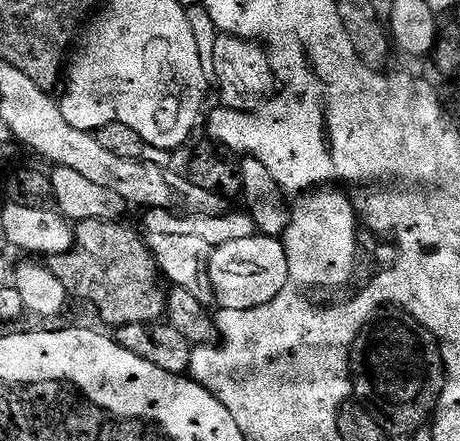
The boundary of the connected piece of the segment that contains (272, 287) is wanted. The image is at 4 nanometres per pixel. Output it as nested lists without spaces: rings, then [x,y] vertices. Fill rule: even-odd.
[[[259,233],[246,237],[246,241],[228,241],[215,248],[208,272],[216,303],[223,309],[258,309],[258,305],[274,301],[290,281],[283,242]]]

